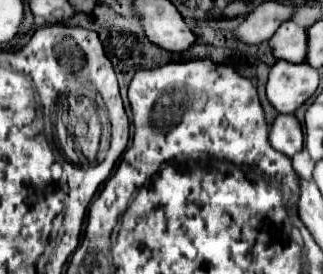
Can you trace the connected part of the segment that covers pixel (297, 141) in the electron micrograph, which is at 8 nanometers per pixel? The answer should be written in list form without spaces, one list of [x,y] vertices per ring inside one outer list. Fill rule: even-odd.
[[[278,114],[270,126],[268,138],[270,138],[272,148],[276,148],[288,156],[294,156],[304,144],[302,126],[292,114]]]

